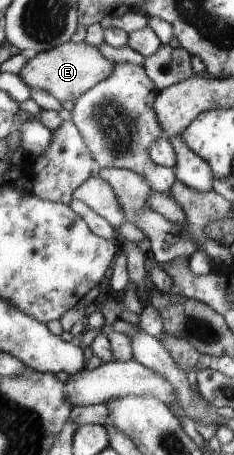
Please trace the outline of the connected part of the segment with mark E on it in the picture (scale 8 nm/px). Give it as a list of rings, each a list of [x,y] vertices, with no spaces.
[[[64,42],[47,52],[30,54],[27,64],[18,74],[31,88],[48,91],[58,101],[76,101],[86,90],[112,75],[115,63],[104,58],[95,45]]]

